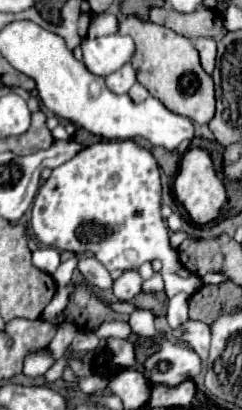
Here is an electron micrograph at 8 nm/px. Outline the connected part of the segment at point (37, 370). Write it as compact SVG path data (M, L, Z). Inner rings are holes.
M48 351L30 353L24 361L24 375L26 377L42 377L52 365L54 365L54 359L48 355Z

